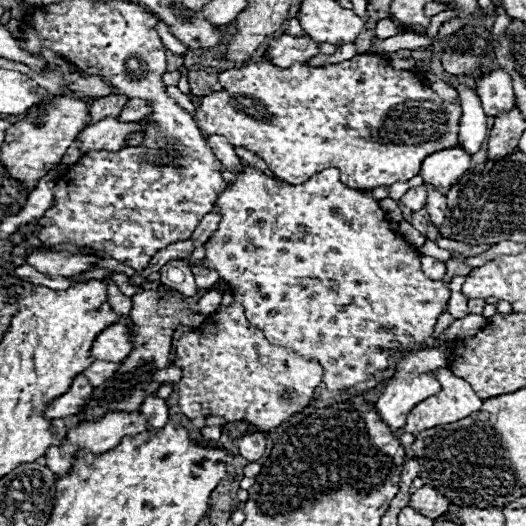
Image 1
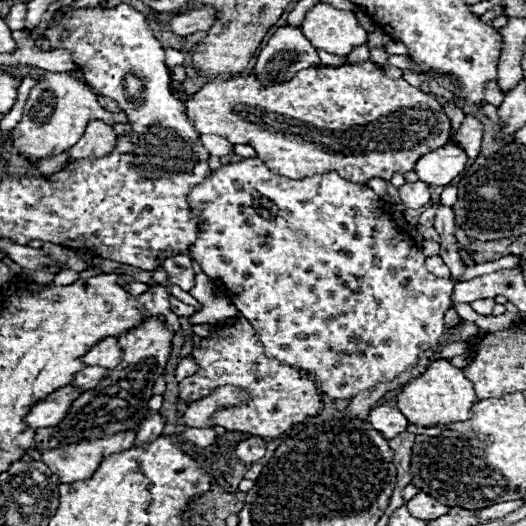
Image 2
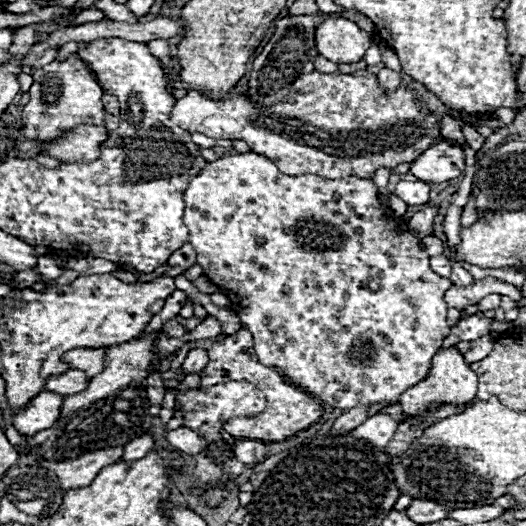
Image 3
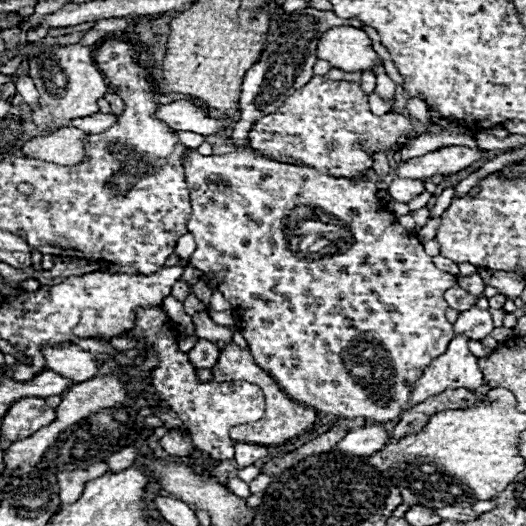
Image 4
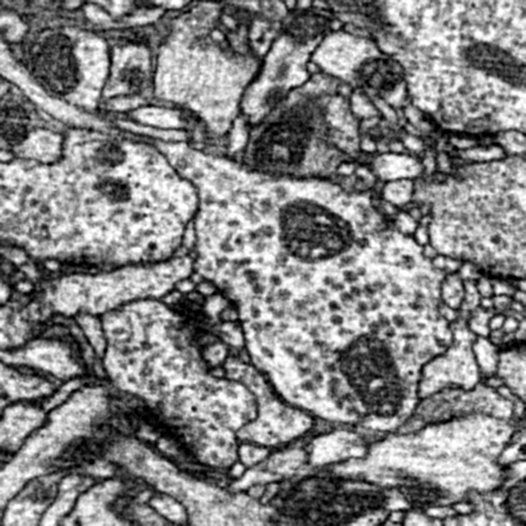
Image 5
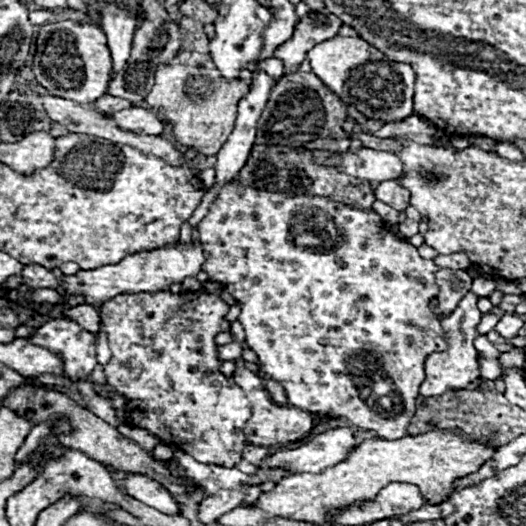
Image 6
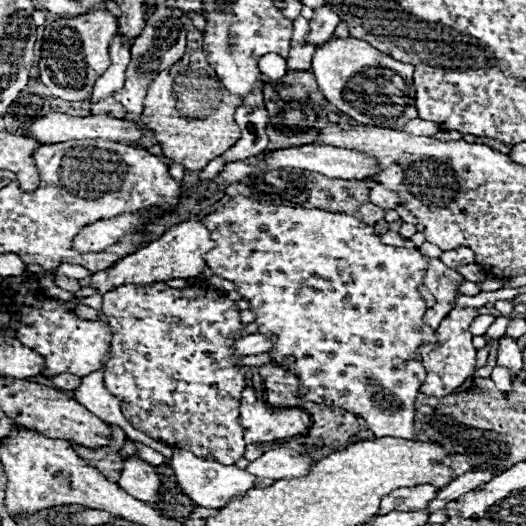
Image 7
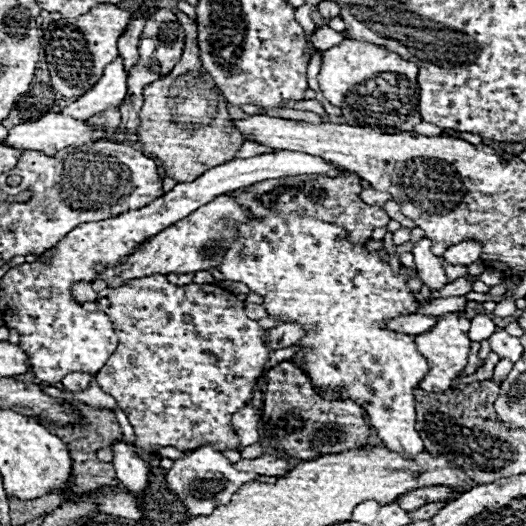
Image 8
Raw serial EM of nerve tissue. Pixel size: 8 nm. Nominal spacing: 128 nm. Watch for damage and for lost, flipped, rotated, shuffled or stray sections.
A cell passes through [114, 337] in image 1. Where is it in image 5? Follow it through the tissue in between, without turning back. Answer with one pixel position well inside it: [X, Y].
[54, 358]

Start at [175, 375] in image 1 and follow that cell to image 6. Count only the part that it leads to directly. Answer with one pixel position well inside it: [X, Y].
[231, 352]

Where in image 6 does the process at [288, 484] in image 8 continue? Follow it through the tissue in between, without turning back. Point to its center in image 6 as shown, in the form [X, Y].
[435, 461]

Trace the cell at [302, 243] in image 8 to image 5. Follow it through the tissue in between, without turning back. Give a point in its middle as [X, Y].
[302, 318]

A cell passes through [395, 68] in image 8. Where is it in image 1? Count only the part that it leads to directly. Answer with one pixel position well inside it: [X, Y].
[323, 20]

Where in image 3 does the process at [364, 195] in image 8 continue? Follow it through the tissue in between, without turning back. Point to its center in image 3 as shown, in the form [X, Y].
[413, 193]

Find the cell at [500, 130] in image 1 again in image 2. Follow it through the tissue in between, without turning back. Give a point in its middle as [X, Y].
[517, 109]

